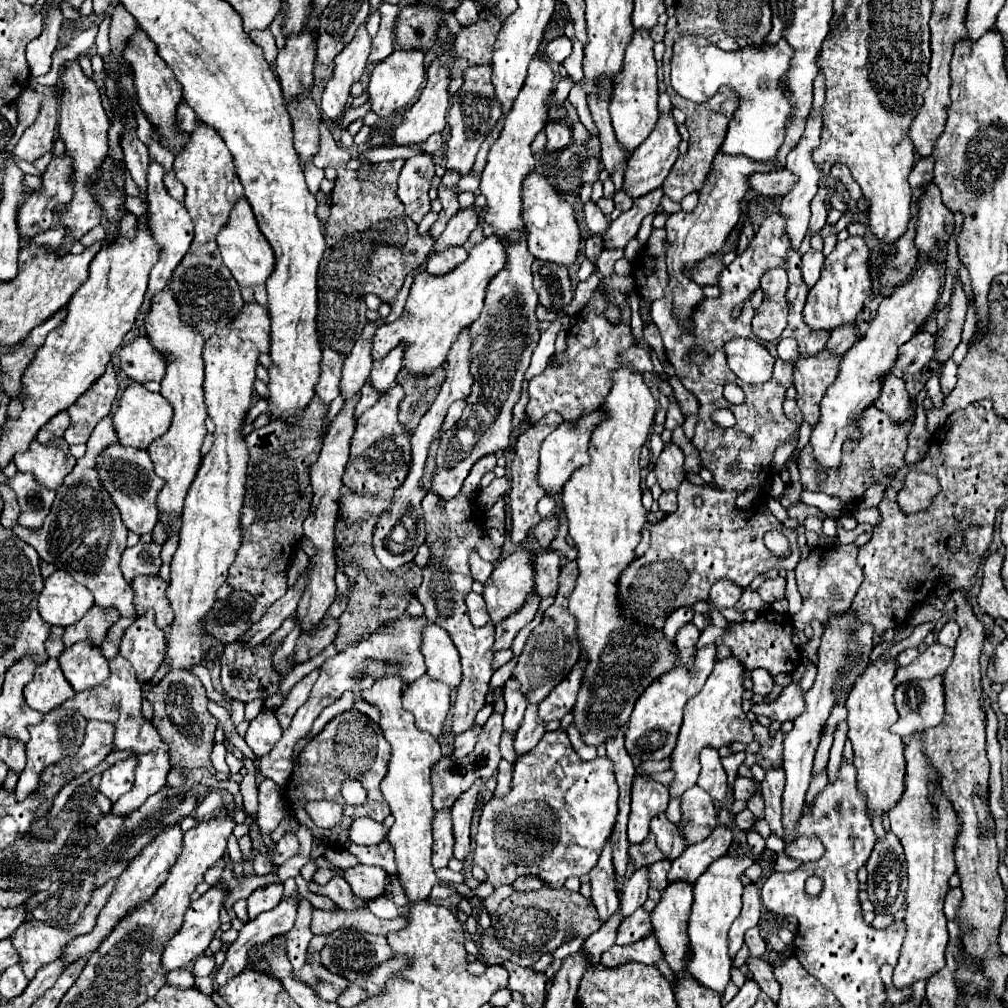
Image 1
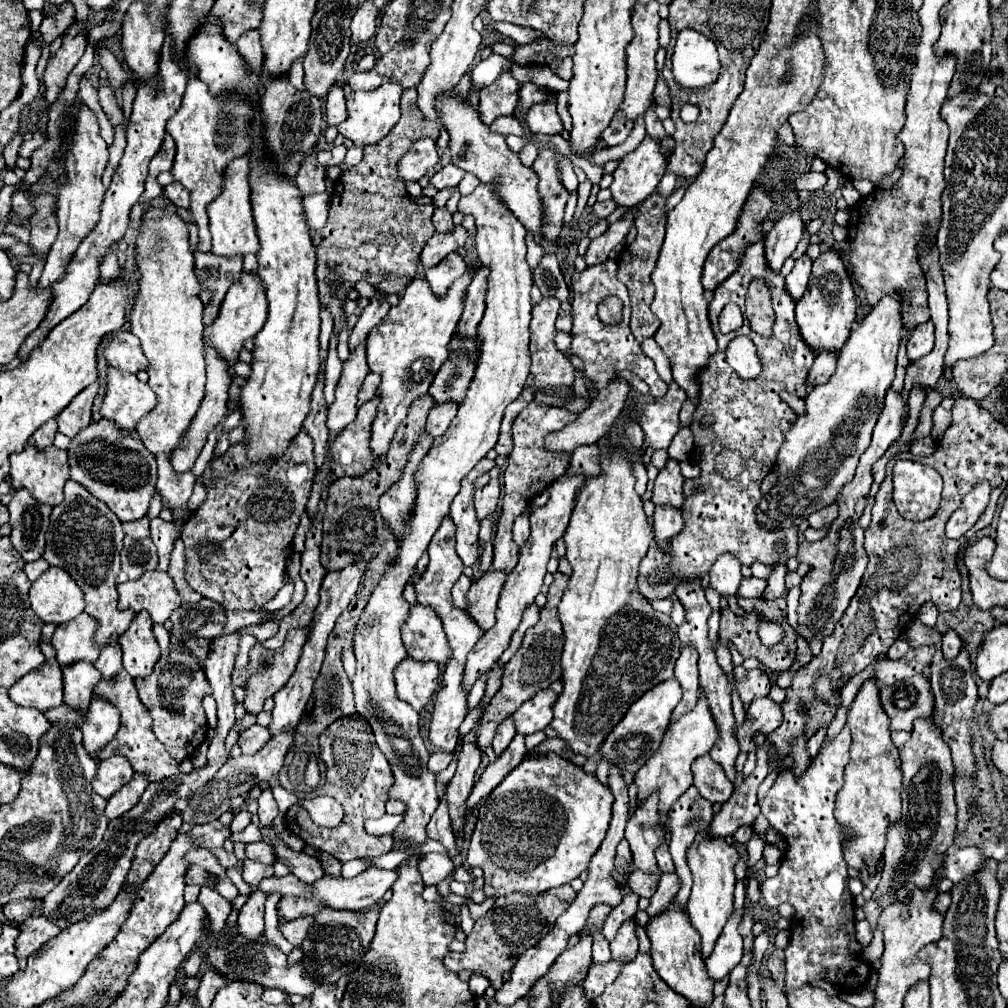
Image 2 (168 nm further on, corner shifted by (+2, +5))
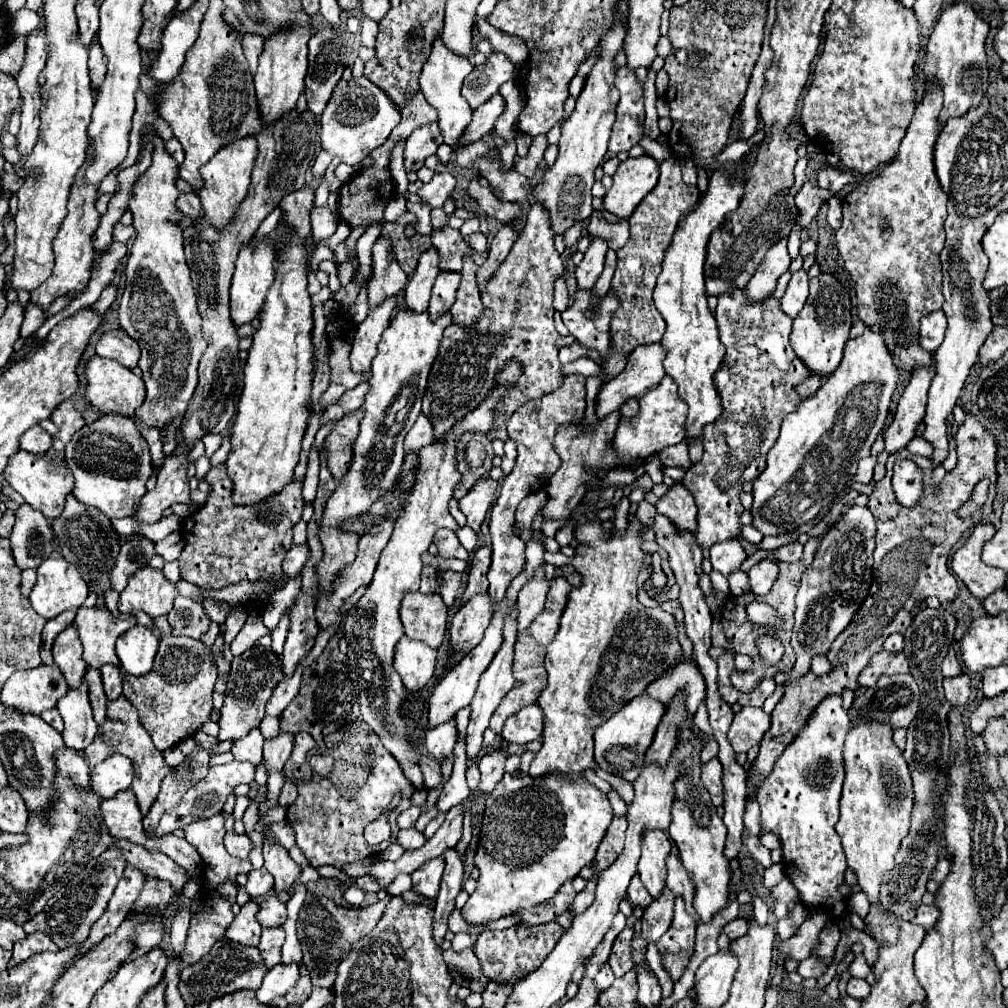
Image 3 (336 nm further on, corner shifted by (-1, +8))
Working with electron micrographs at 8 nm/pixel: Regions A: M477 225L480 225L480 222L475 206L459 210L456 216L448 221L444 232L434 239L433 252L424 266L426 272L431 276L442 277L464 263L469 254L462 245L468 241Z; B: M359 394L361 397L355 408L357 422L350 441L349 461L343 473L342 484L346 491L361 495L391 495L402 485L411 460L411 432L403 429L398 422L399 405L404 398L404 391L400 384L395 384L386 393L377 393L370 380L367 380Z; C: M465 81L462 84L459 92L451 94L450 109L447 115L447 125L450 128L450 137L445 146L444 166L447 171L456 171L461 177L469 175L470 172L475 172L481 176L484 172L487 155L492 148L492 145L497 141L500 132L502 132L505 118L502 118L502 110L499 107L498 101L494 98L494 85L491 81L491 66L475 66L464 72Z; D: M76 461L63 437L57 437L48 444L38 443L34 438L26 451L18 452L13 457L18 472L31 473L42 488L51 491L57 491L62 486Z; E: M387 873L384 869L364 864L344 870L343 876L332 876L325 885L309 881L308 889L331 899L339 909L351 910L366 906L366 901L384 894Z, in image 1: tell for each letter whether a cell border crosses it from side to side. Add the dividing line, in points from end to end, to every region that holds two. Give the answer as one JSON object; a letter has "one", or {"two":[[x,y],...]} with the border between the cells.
{"A":{"two":[[461,246],[454,245],[444,251],[432,253]]},"B":{"two":[[381,394],[370,406],[357,418]]},"C":{"two":[[501,118],[479,145],[472,166],[473,171]]},"D":"one","E":{"two":[[343,876],[351,891],[365,901]]}}

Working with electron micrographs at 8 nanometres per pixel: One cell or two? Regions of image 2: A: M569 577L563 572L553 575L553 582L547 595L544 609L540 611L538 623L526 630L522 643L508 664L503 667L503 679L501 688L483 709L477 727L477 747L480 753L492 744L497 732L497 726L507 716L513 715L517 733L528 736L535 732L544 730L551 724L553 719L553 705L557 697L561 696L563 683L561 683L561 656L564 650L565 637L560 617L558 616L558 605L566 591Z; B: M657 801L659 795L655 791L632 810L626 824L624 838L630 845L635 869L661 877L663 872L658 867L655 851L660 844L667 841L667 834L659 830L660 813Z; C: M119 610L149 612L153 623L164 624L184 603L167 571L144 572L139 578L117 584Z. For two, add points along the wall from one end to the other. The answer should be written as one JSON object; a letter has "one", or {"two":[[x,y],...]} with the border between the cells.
{"A":{"two":[[560,680],[558,679],[549,686],[540,689],[513,715]]},"B":"one","C":"one"}

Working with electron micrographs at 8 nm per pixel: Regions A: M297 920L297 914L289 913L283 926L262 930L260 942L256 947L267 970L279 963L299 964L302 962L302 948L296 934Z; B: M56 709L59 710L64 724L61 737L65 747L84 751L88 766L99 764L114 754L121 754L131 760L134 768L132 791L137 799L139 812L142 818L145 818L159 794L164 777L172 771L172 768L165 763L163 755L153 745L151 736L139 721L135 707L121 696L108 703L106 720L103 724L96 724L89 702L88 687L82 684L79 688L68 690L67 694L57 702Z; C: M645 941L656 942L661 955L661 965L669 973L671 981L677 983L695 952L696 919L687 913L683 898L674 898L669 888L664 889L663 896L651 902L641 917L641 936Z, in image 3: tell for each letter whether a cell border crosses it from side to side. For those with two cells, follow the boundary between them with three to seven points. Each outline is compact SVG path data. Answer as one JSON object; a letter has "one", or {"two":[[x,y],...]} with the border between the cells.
{"A":{"two":[[282,926],[285,937],[281,945],[281,962]]},"B":{"two":[[98,724],[94,738],[84,750]]},"C":{"two":[[676,898],[673,901],[673,915],[668,929],[656,942]]}}

